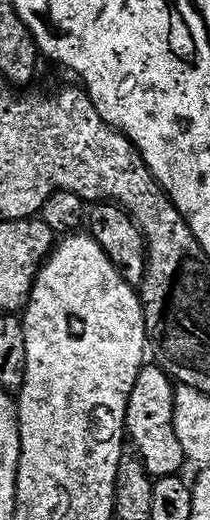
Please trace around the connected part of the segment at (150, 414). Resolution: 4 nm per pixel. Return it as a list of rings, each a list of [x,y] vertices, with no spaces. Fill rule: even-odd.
[[[148,363],[136,379],[136,386],[129,396],[128,411],[125,415],[126,434],[138,451],[137,456],[150,477],[177,476],[186,465],[186,456],[174,433],[175,386],[165,368]]]

